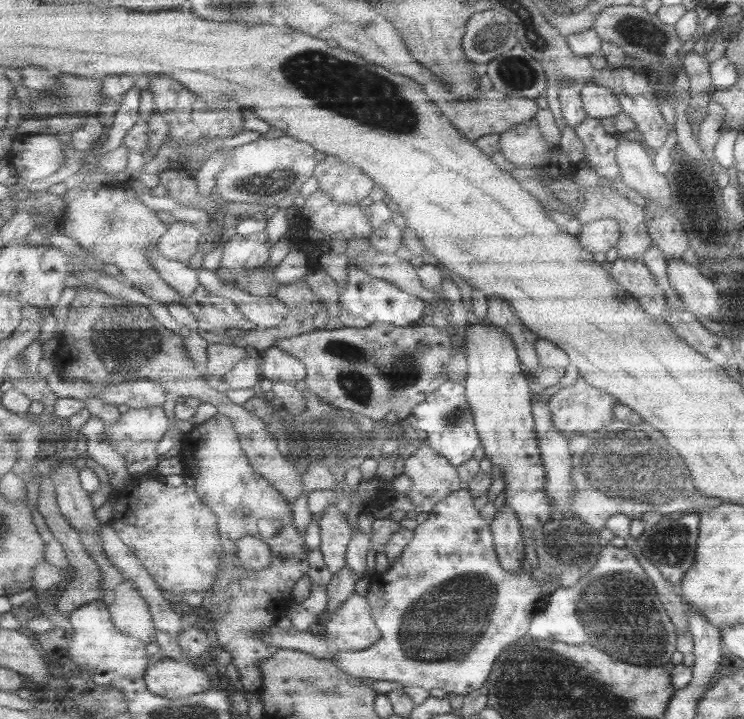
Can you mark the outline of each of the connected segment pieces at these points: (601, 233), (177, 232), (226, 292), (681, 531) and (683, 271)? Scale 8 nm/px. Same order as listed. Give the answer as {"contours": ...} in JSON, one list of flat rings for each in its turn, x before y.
{"contours":[[[607,218,607,220,597,220,597,222,583,224,579,240,593,254,605,254,611,248,619,246,621,236,623,236,621,224,617,220]],[[173,220,169,224,167,234,159,240,157,248,159,248,161,256,187,264,195,256,199,256,201,244,203,244,203,234,197,230,195,224]],[[199,270,199,282,201,286,205,286,207,290,211,290,211,294,229,298,231,302,235,302,245,318,253,324,257,324,257,330,271,330,281,326,287,316,291,314,289,306,285,302,281,302,277,296,251,296,241,288,235,286,227,286,221,282,217,272,209,272,209,270]],[[701,514,665,516,659,524,645,526,645,532,641,534,641,538,633,542,633,546,637,546,645,558,653,560,669,582,681,586,681,582,687,578,687,572,691,572,697,562,695,556,697,556,699,532,701,532]],[[675,258,675,260,667,260,667,276,671,288,677,292,687,312,711,320,721,318,719,288,711,278,703,276,699,268,685,264,681,258]]]}

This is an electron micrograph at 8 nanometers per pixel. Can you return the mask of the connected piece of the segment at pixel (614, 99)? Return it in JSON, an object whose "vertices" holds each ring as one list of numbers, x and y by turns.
{"vertices":[[587,84,585,88,581,88,581,96,583,96,583,106,585,112,591,118,617,118,623,112,621,100,619,96,599,84]]}

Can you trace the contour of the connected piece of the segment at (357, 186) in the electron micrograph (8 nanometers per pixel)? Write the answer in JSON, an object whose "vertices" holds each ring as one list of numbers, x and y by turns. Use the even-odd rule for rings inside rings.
{"vertices":[[327,156,317,164,315,180,339,204,357,204,365,200,377,186,361,168,347,166,335,156]]}

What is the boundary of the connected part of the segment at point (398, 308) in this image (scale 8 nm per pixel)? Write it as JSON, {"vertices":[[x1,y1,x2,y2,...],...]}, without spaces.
{"vertices":[[353,264,347,270,349,270,347,274,349,282,345,288,341,288,341,304,345,312,349,312,355,318,365,318,367,322,373,322,373,324,389,324,389,326,405,326,405,328,417,326,417,322,423,316,423,310,427,308,427,302,423,298,413,296,387,280,375,278,373,274]]}

